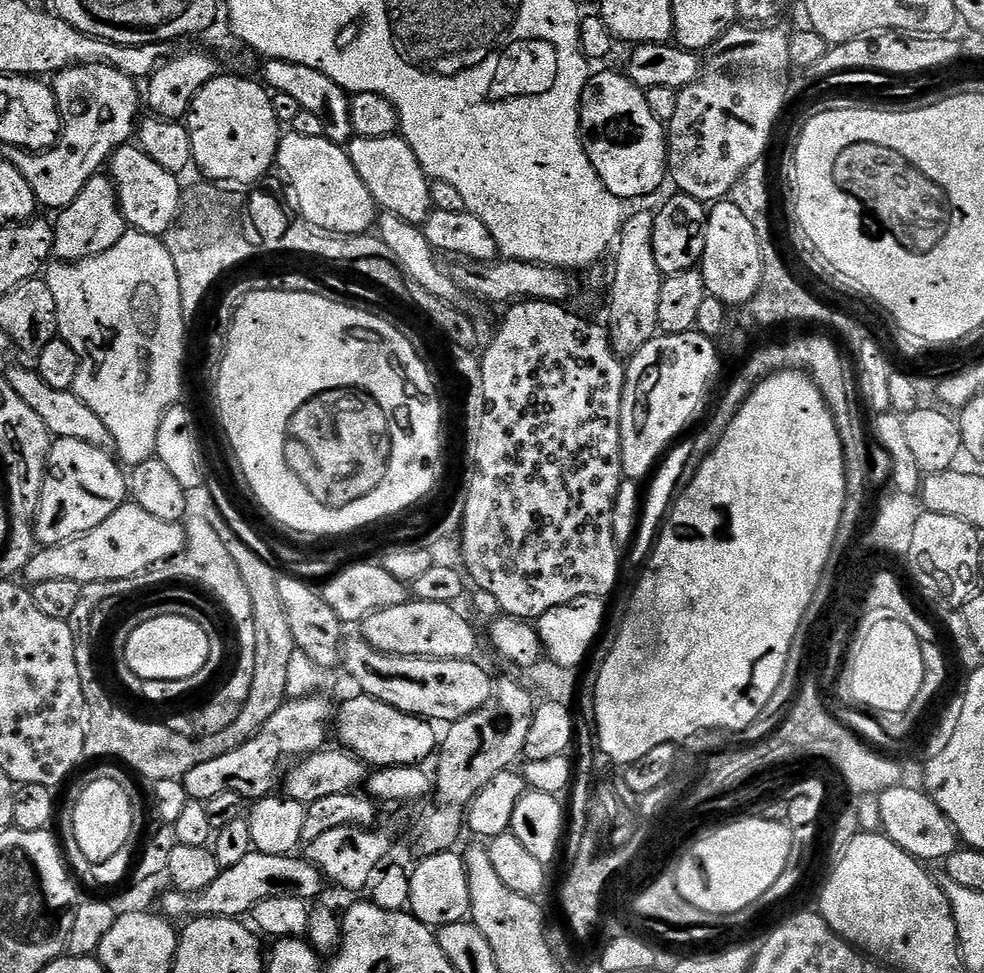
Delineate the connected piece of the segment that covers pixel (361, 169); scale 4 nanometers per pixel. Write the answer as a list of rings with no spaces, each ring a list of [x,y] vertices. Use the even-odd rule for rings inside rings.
[[[397,134],[386,138],[362,138],[356,136],[348,141],[346,151],[350,162],[354,162],[354,170],[358,170],[358,178],[366,182],[366,190],[376,200],[383,211],[398,214],[411,224],[423,225],[433,212],[430,198],[430,181],[418,162],[418,154],[410,150],[403,135]]]

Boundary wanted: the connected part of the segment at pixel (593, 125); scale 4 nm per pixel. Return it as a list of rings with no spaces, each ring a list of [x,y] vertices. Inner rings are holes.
[[[623,71],[600,72],[589,75],[588,85],[582,90],[580,99],[580,137],[586,150],[586,158],[590,158],[590,166],[598,170],[598,178],[602,178],[602,186],[610,190],[610,194],[619,200],[631,202],[643,196],[652,196],[666,184],[668,173],[668,137],[665,125],[654,118],[650,110],[650,102],[644,97],[645,89],[638,87]]]

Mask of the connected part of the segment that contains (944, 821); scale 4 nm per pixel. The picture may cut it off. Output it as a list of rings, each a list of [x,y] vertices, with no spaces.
[[[901,783],[886,789],[878,796],[883,835],[889,836],[899,848],[906,850],[921,862],[943,862],[962,847],[961,838],[950,818],[946,818],[946,814],[932,801],[932,797],[923,787],[906,787]]]

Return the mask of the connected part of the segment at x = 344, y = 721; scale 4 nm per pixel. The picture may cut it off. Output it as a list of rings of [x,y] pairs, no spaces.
[[[355,694],[345,702],[341,708],[337,707],[334,712],[334,736],[341,740],[343,747],[348,752],[364,761],[373,769],[393,768],[396,764],[419,765],[428,755],[435,753],[438,748],[438,732],[431,723],[421,720],[419,716],[411,716],[402,710],[394,710],[394,706],[386,706],[386,702],[375,700],[373,696]]]

